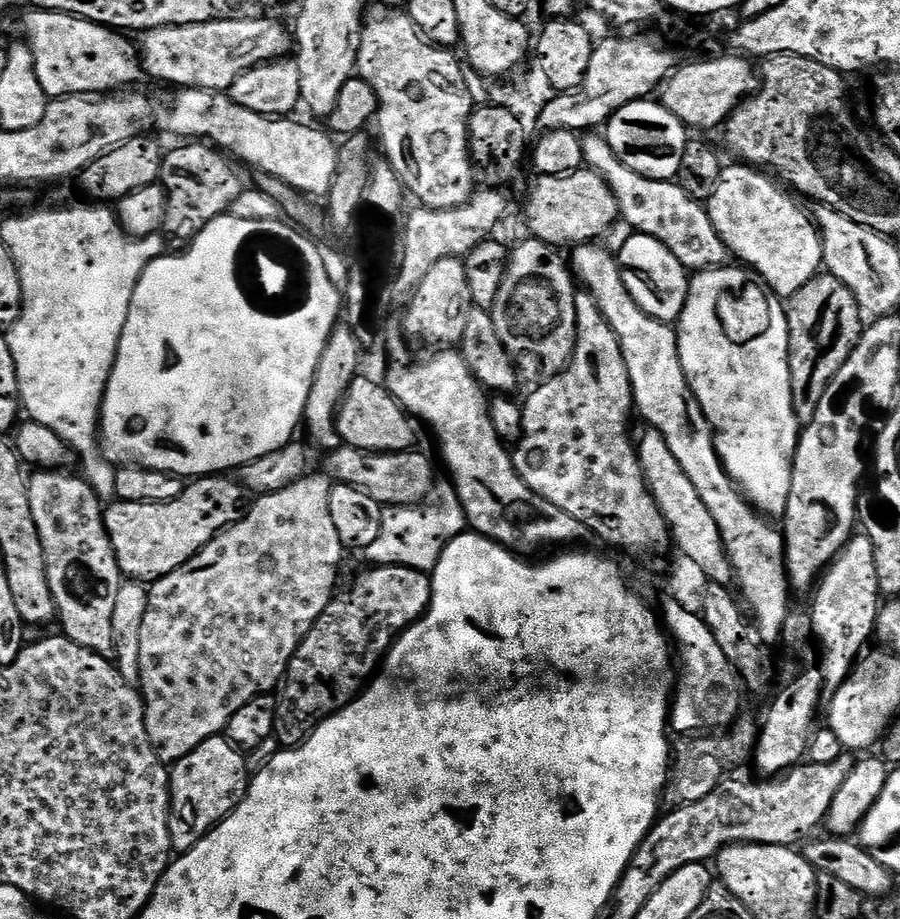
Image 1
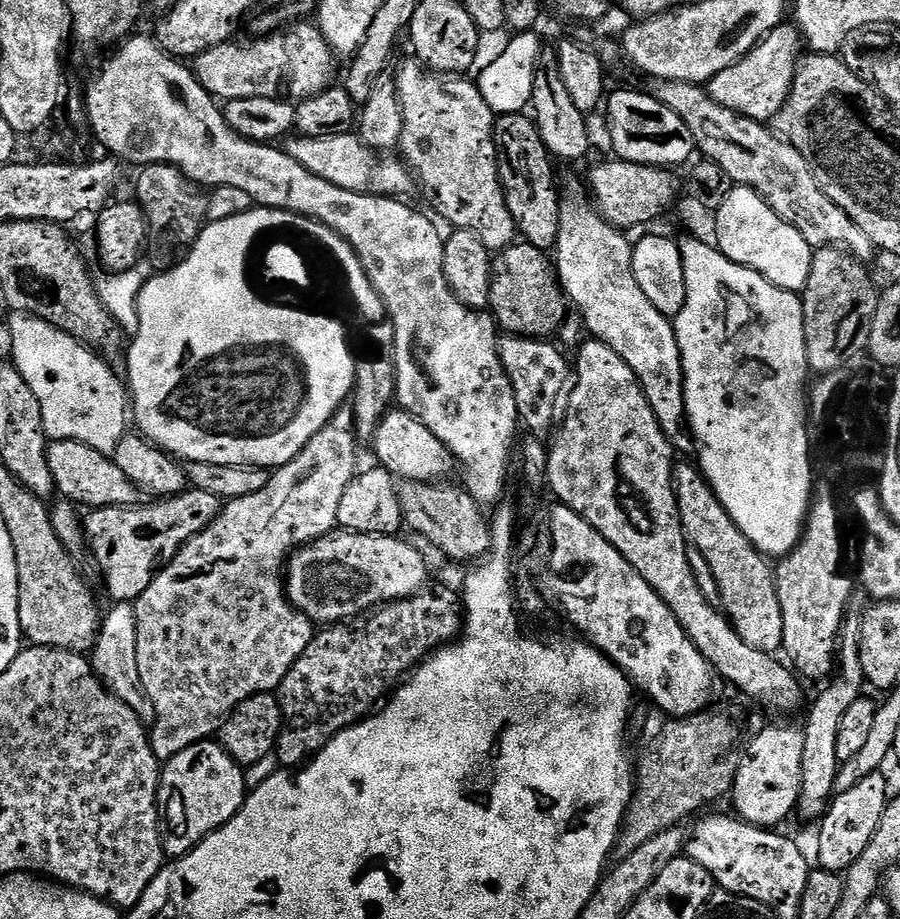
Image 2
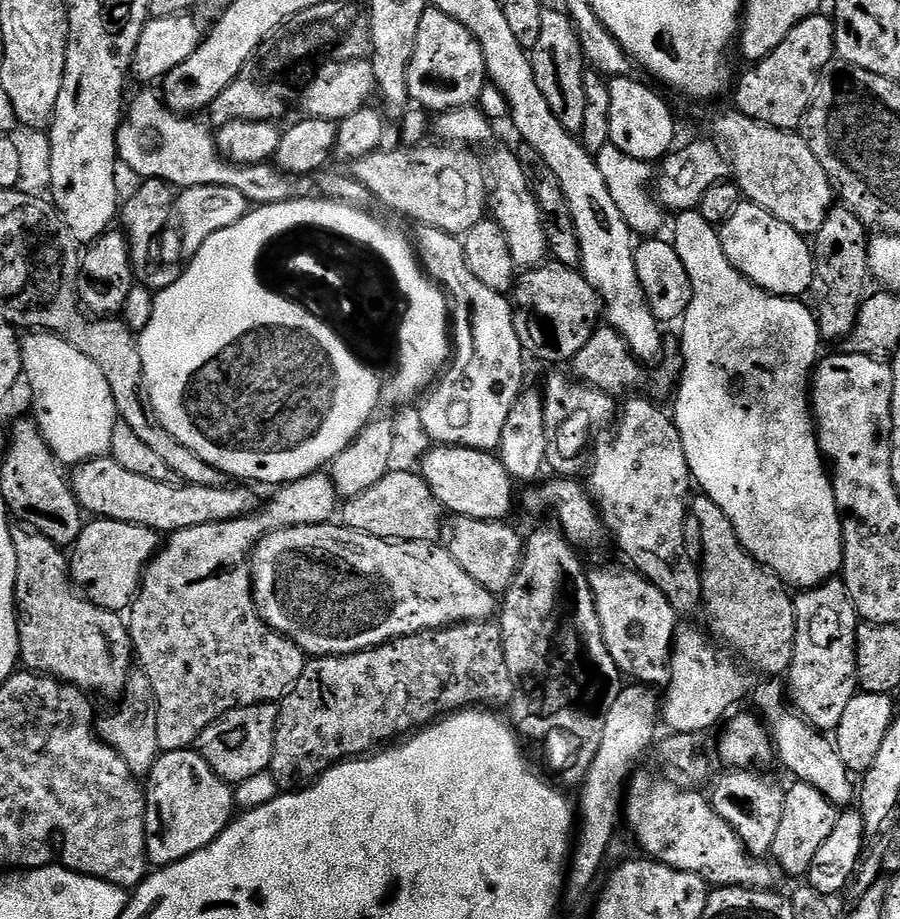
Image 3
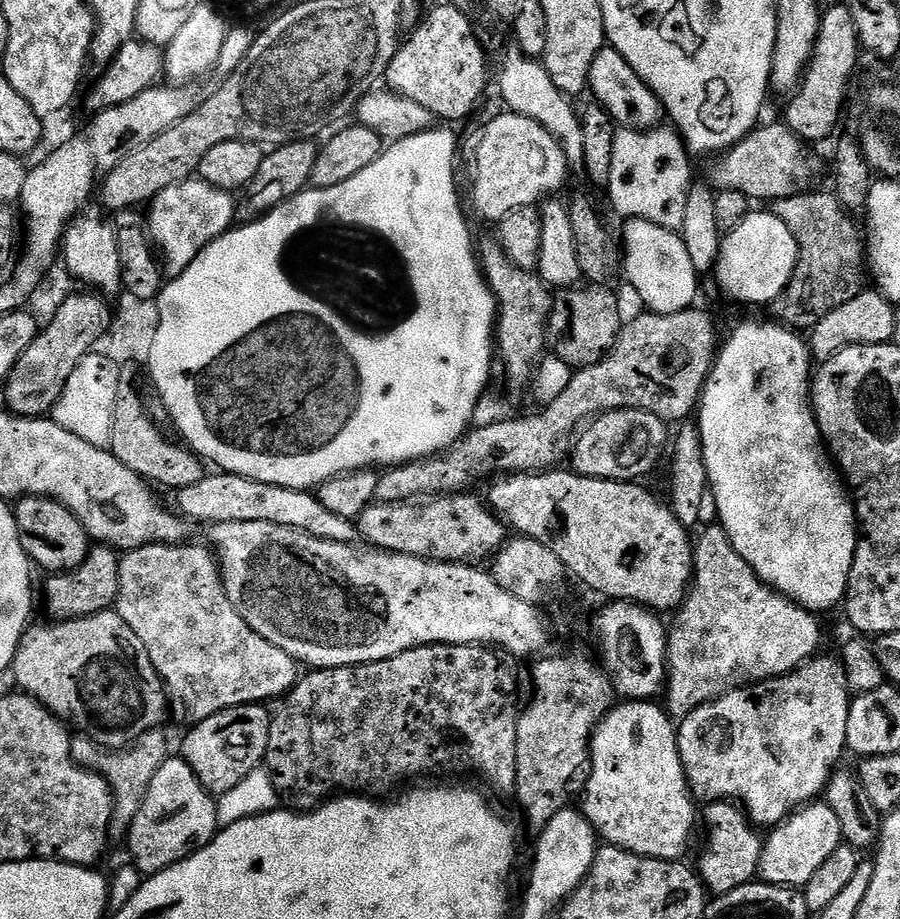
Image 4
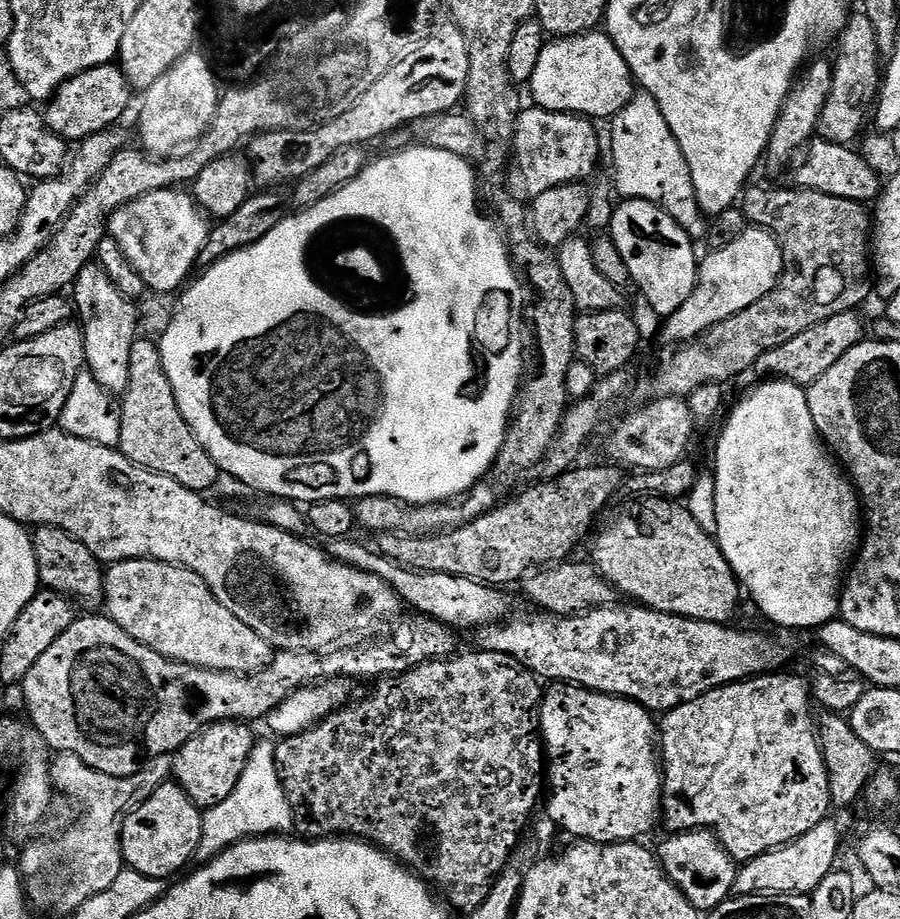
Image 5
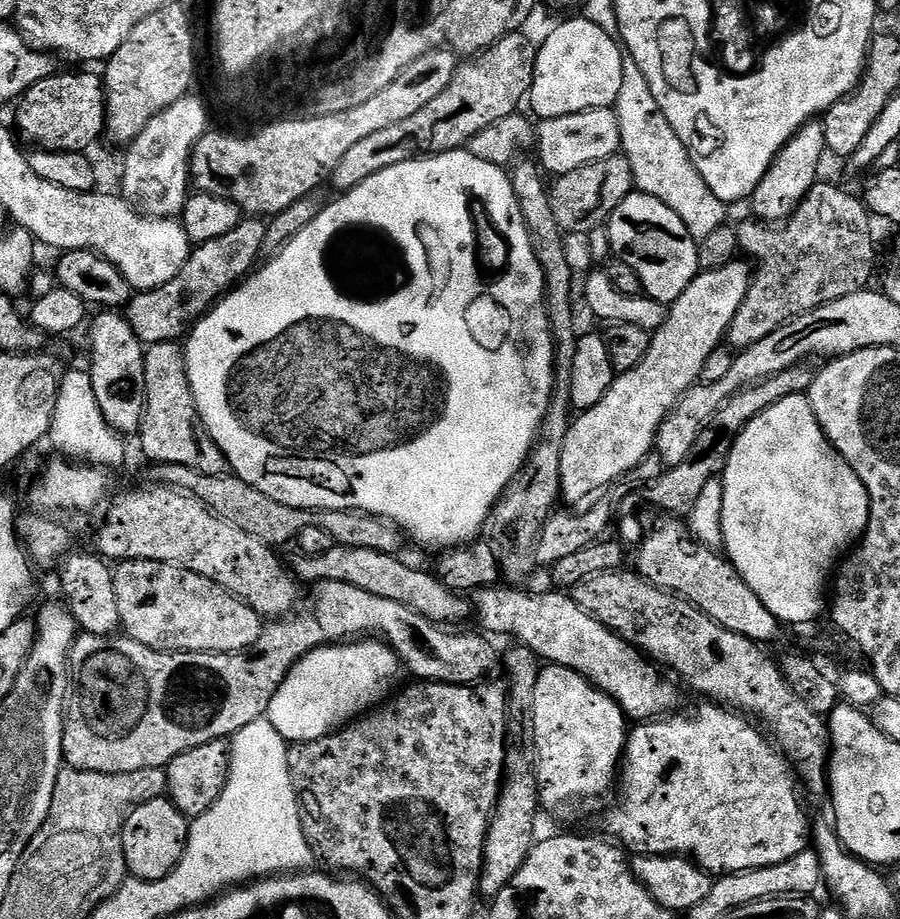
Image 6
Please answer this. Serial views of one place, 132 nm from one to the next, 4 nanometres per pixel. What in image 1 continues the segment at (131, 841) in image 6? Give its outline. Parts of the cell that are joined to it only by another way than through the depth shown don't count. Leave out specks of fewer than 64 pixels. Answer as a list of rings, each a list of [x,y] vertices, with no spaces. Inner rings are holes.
[[[221,734],[206,738],[202,746],[194,746],[186,758],[171,765],[172,801],[168,825],[173,853],[188,852],[211,828],[224,821],[240,805],[250,783],[244,757],[245,753],[233,746],[227,735]]]

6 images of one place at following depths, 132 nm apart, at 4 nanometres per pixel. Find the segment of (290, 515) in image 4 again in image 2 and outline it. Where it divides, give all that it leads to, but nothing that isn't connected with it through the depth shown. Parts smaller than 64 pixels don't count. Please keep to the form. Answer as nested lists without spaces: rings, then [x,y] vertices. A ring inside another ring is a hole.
[[[53,440],[46,450],[46,462],[50,462],[50,474],[54,474],[56,492],[81,509],[131,508],[133,504],[141,503],[140,488],[118,470],[112,457],[94,450],[94,446],[73,440]]]

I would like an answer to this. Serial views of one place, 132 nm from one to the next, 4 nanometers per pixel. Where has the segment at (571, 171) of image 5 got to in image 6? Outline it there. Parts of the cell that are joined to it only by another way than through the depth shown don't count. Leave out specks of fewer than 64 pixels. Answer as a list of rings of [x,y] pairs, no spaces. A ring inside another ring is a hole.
[[[615,107],[582,110],[578,114],[541,119],[536,130],[534,152],[545,173],[553,177],[565,176],[570,174],[570,170],[578,170],[583,164],[602,162],[602,158],[617,155],[620,152],[621,138],[622,130],[618,128]]]

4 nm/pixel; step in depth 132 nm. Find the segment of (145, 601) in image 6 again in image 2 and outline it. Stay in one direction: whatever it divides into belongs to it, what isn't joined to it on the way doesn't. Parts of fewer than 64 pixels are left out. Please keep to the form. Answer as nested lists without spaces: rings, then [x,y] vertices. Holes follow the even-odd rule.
[[[342,406],[332,415],[332,423],[327,424],[314,438],[310,438],[307,446],[292,459],[289,464],[275,469],[269,475],[266,486],[258,490],[258,494],[250,494],[246,498],[227,501],[221,507],[218,518],[206,526],[196,536],[191,536],[186,543],[180,547],[180,553],[170,563],[164,565],[160,572],[146,586],[146,590],[134,602],[136,610],[136,625],[138,626],[138,675],[142,678],[142,686],[146,686],[146,694],[150,702],[154,702],[154,720],[150,724],[150,739],[154,754],[162,762],[174,758],[186,746],[194,746],[198,742],[215,737],[220,731],[220,725],[239,704],[246,702],[252,696],[263,692],[275,693],[280,683],[286,678],[288,671],[294,666],[298,658],[310,646],[314,635],[314,625],[311,620],[296,610],[296,607],[289,602],[286,595],[286,565],[289,556],[298,548],[312,543],[314,540],[321,540],[323,536],[329,535],[338,525],[338,506],[342,503],[342,494],[346,486],[358,475],[356,468],[356,444],[358,437],[353,431],[353,409]]]

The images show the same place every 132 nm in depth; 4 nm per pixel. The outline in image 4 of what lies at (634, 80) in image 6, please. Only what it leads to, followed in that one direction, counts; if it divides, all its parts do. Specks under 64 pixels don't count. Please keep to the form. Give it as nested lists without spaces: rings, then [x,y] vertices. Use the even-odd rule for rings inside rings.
[[[657,126],[646,132],[620,128],[614,138],[614,159],[606,189],[613,210],[628,220],[654,222],[679,233],[686,222],[686,202],[694,187],[691,162],[679,132],[671,127]]]

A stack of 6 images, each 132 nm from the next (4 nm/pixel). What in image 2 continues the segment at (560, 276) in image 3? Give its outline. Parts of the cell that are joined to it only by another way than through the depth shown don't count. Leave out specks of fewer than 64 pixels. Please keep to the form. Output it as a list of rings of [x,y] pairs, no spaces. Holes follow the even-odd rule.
[[[513,242],[492,256],[488,308],[492,319],[505,333],[533,338],[551,337],[551,332],[564,316],[564,304],[566,297],[545,249],[535,248],[527,242]]]

